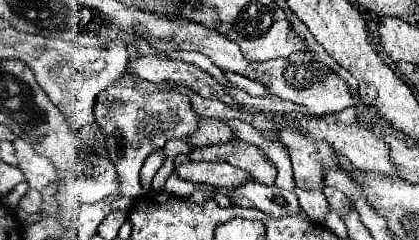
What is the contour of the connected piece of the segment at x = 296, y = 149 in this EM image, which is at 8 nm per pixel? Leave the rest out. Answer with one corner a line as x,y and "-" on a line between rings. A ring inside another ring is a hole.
280,116
276,118
280,122
280,134
284,136
280,140
284,140
290,150
296,186
302,190
320,190
320,172
324,168
340,166
340,152
334,150
326,140
314,140
306,136
294,126
292,120
282,120

